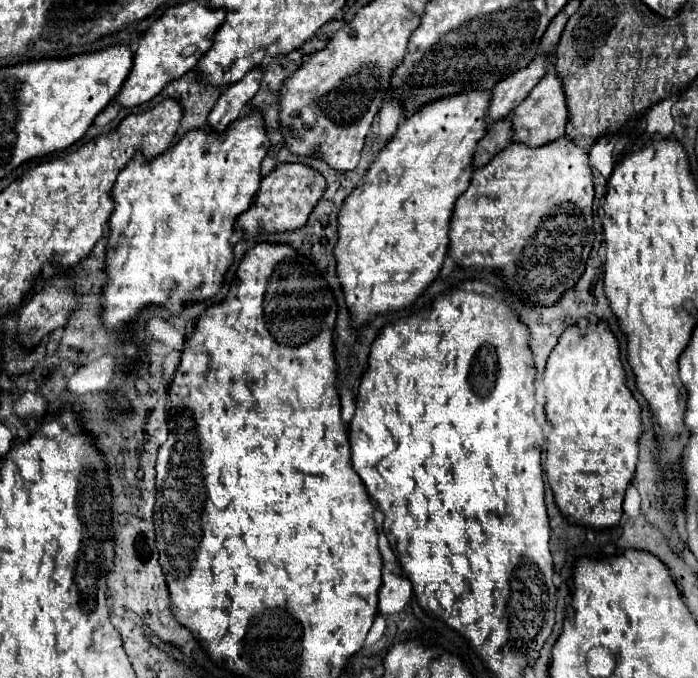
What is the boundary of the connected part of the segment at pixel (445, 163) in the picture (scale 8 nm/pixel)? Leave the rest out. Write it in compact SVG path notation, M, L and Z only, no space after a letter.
M466 92L466 94L458 94L458 96L450 96L444 98L440 102L432 102L430 106L424 106L420 112L416 112L414 116L410 116L404 124L398 126L398 132L394 134L394 138L382 148L382 152L376 156L372 168L364 174L362 184L358 188L358 194L350 194L344 204L342 210L338 214L338 242L334 246L334 254L336 254L336 270L338 270L338 278L340 278L340 286L344 292L344 300L348 306L348 312L352 314L352 328L362 328L368 322L368 316L372 314L380 314L380 312L394 312L394 310L402 310L408 308L416 302L418 296L424 294L424 290L436 280L446 250L448 250L448 228L450 228L450 216L454 212L454 202L458 200L460 194L464 194L464 190L470 184L470 176L474 172L472 168L472 154L474 148L478 144L478 140L486 134L486 110L490 106L490 94L488 92Z

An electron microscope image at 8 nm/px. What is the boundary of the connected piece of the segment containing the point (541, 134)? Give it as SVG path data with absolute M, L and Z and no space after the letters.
M550 70L536 88L524 98L524 102L514 110L512 116L512 130L514 130L514 142L522 142L526 146L542 146L546 142L554 142L554 138L562 138L566 134L566 98L562 90L562 80L554 70Z

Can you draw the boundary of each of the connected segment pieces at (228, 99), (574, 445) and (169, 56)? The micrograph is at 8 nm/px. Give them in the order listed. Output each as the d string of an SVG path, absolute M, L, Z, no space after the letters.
M252 70L240 82L228 86L208 116L208 128L214 132L224 132L226 126L230 126L242 114L244 106L252 100L260 86L260 78L262 70Z
M604 322L580 330L568 326L556 348L550 352L542 378L546 394L546 420L550 424L544 470L554 492L554 502L570 524L582 524L594 530L616 526L623 514L626 488L630 486L638 458L638 438L642 434L640 404L626 388L626 374L618 358L618 340Z
M188 2L188 4L170 6L144 32L138 44L138 50L134 52L132 70L126 82L122 84L122 90L118 92L116 102L124 108L134 108L144 102L150 102L154 96L162 92L162 88L168 82L192 70L198 58L202 58L202 54L212 46L212 38L218 26L224 22L224 18L226 18L224 10L210 10L206 2Z

